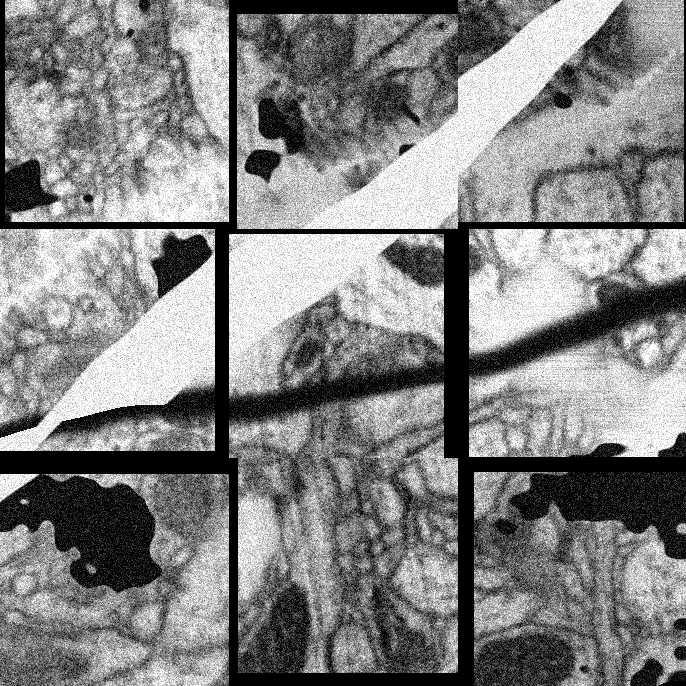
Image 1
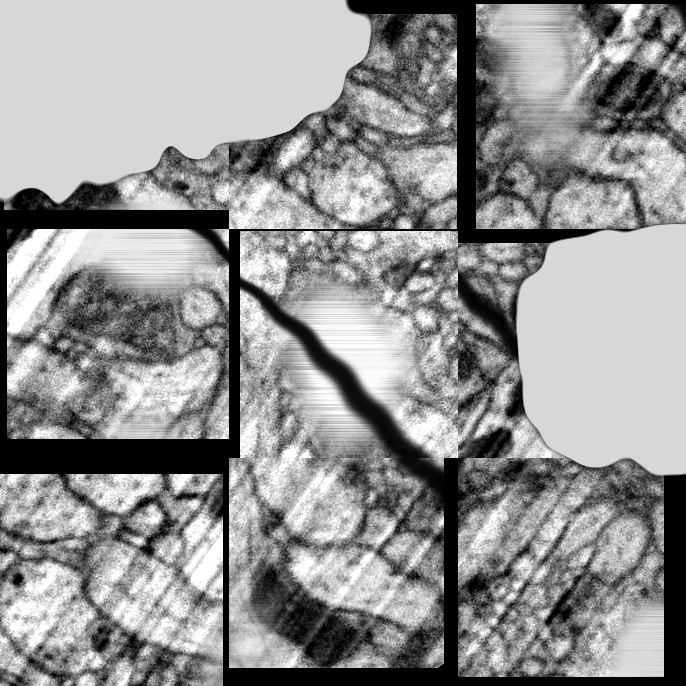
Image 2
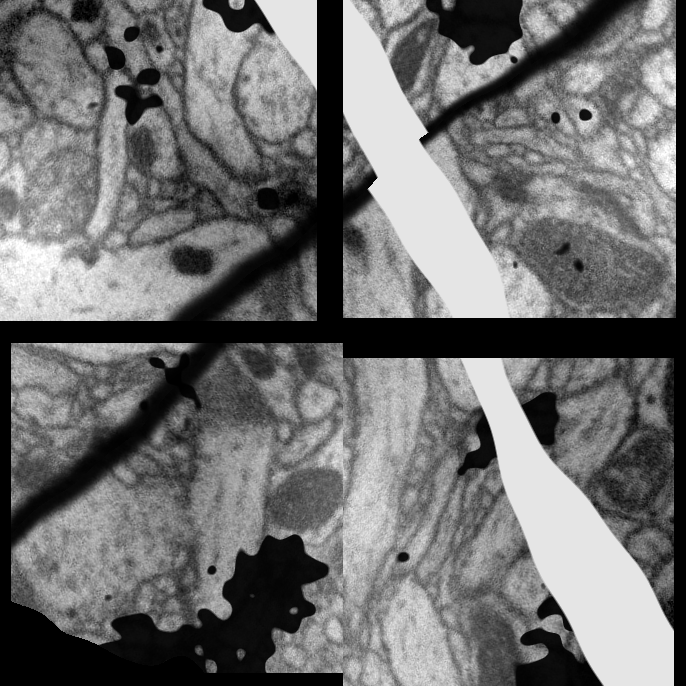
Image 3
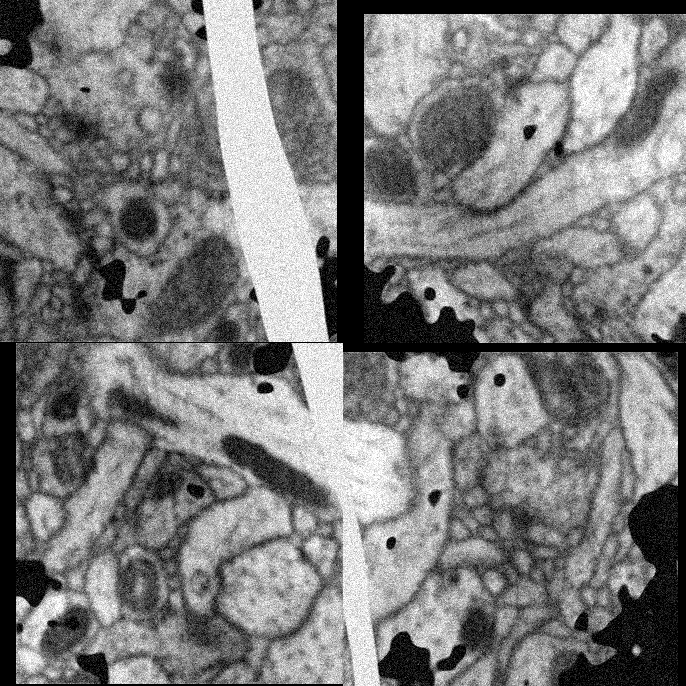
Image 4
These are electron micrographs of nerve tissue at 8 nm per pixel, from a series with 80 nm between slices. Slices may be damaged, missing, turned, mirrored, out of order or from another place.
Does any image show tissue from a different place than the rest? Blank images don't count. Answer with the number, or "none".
none

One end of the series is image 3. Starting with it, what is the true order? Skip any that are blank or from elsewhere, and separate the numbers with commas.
3, 1, 2, 4

